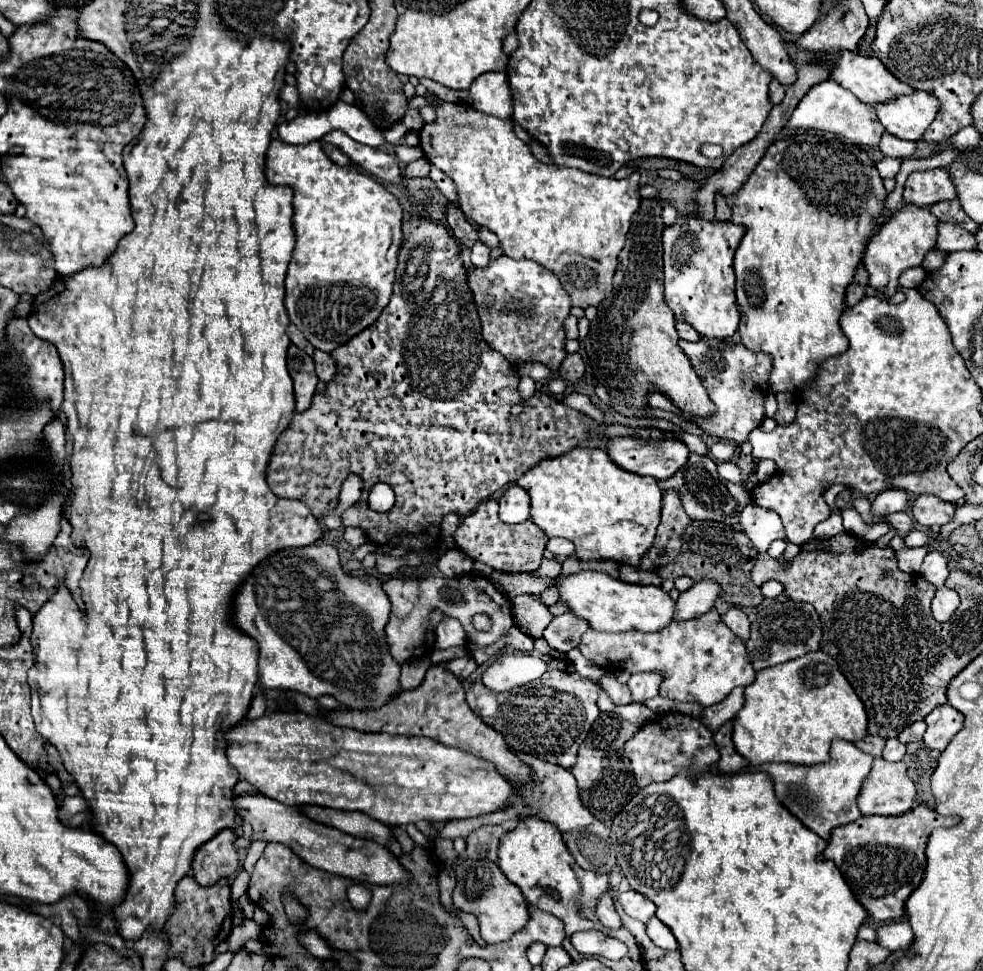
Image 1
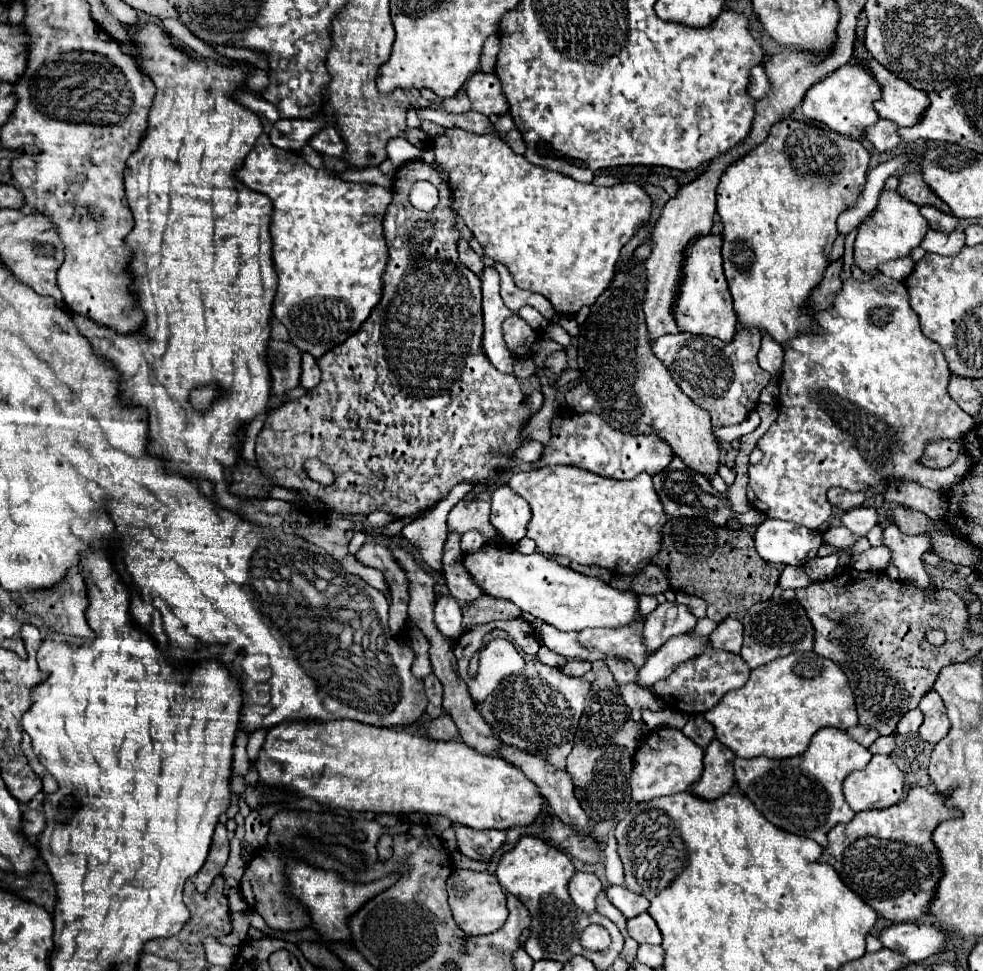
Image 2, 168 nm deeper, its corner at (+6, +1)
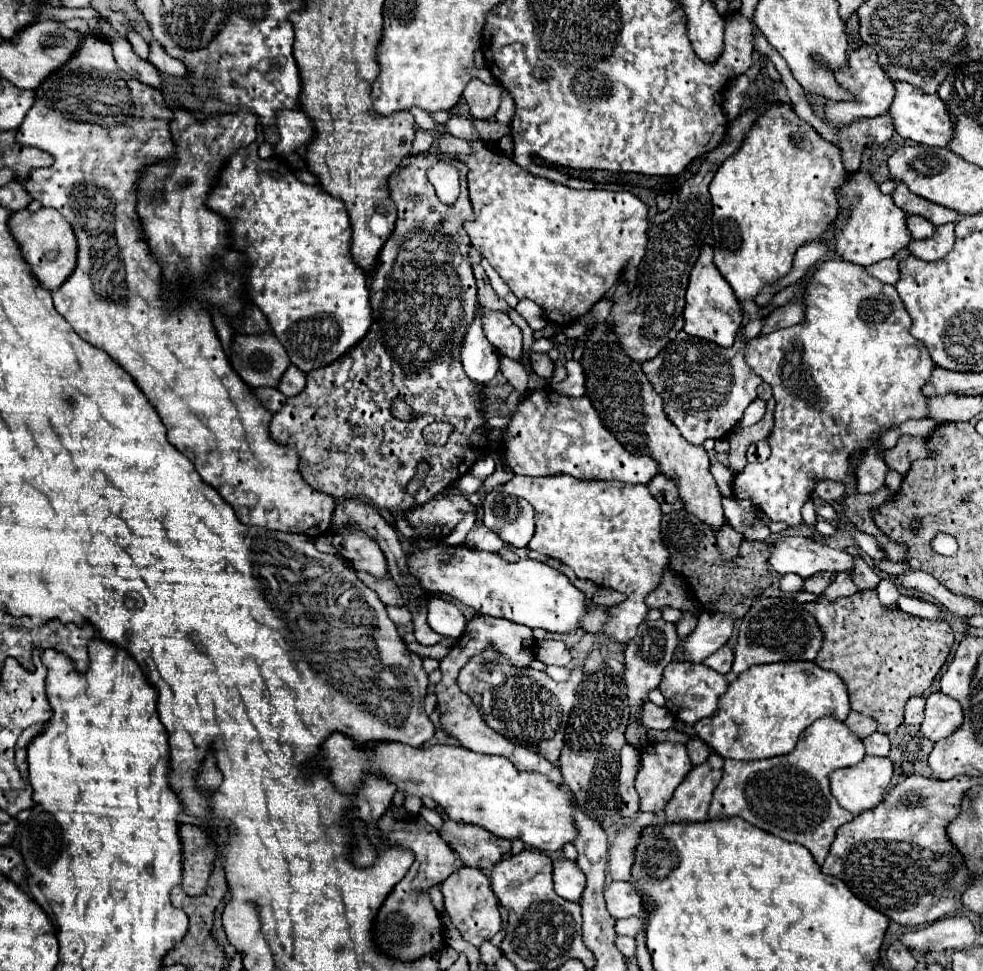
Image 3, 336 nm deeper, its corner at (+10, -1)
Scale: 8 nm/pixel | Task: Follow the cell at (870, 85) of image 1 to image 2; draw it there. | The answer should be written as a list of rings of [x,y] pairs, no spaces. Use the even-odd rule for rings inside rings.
[[[875,58],[863,62],[863,66],[881,86],[881,98],[877,100],[877,114],[881,118],[897,122],[899,126],[913,126],[927,108],[927,94],[899,80],[895,74],[891,74],[887,68],[875,62]]]

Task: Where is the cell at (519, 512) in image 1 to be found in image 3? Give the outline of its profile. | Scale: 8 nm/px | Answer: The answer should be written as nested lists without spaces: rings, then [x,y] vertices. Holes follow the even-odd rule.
[[[493,490],[483,498],[483,524],[503,542],[515,548],[527,548],[535,532],[535,512],[527,500]]]

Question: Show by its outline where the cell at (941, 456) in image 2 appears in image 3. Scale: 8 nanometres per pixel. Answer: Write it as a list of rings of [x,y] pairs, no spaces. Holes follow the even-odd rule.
[[[901,436],[897,440],[897,444],[891,450],[887,450],[887,456],[883,460],[891,470],[895,470],[903,476],[903,474],[907,474],[911,462],[917,460],[917,458],[927,458],[925,438],[921,438],[921,436]]]

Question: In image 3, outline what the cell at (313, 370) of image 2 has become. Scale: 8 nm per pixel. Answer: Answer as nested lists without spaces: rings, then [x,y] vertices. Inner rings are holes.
[[[289,366],[283,374],[283,380],[277,384],[277,390],[283,396],[297,396],[305,388],[305,374],[299,368]]]

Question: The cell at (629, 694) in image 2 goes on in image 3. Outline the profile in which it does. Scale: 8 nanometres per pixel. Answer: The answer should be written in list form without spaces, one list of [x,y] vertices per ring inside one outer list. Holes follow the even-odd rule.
[[[653,702],[643,708],[643,724],[655,730],[671,730],[675,718],[667,712],[667,708],[659,708]]]

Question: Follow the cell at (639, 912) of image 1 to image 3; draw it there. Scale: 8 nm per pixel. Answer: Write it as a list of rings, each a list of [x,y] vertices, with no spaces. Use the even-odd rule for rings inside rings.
[[[611,882],[605,886],[605,904],[613,918],[629,918],[639,916],[643,900],[639,894],[635,894],[635,888],[631,882]]]

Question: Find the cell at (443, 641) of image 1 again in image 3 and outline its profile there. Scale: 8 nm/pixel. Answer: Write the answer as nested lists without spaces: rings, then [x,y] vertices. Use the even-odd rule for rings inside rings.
[[[431,598],[427,602],[427,610],[429,610],[427,622],[437,634],[459,638],[465,632],[467,618],[453,602],[443,600],[443,598]]]

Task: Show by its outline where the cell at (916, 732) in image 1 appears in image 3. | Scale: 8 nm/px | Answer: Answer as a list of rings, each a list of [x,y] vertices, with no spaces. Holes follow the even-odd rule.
[[[923,696],[909,698],[907,706],[905,706],[905,724],[921,724],[923,710],[925,710],[925,698]]]

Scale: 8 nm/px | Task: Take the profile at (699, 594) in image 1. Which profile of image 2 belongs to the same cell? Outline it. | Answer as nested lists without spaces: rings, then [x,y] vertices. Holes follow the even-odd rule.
[[[663,602],[659,604],[647,618],[643,628],[643,638],[647,650],[653,652],[661,644],[665,644],[671,636],[691,632],[697,624],[697,618],[687,610],[687,606],[677,602]]]

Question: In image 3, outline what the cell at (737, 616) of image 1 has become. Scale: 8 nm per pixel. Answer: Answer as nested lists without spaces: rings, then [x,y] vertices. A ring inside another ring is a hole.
[[[723,646],[719,648],[715,654],[711,654],[709,658],[703,660],[703,664],[715,672],[721,672],[721,674],[729,674],[731,672],[731,664],[733,664],[733,650],[731,646]]]

